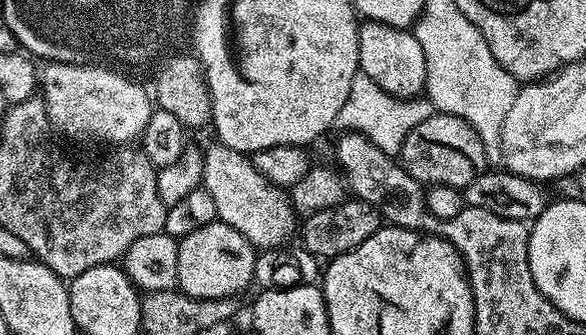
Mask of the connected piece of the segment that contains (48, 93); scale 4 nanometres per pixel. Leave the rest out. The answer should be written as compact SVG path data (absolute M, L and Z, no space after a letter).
M49 61L44 67L38 74L38 86L42 91L44 110L48 113L48 125L57 135L60 133L76 142L105 142L116 147L139 139L154 109L149 91L147 94L138 83L107 70L112 68L104 64L73 65L70 61Z

